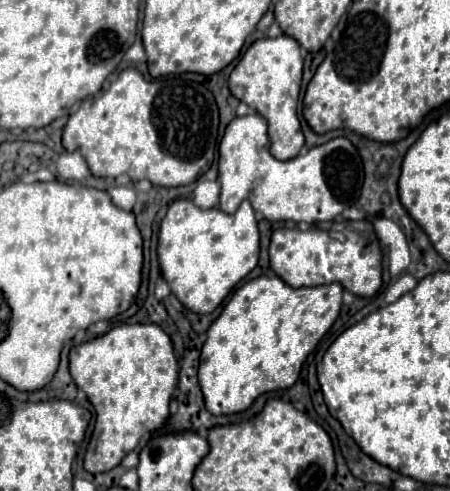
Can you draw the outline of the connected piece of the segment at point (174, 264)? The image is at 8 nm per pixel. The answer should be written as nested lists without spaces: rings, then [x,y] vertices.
[[[175,200],[159,230],[159,266],[171,292],[195,314],[211,314],[259,262],[259,230],[253,208],[243,202],[235,214],[203,210],[191,200]]]

